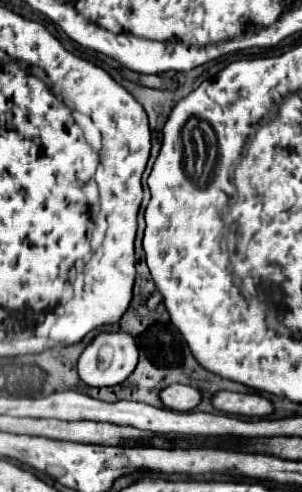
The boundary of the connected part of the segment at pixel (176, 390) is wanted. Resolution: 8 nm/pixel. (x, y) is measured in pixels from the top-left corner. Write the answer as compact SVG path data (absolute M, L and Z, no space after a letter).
M171 385L171 387L165 387L161 393L161 403L167 407L167 409L173 409L173 411L191 411L199 405L201 401L201 393L189 385Z

